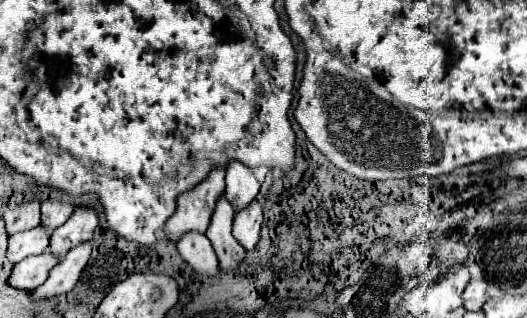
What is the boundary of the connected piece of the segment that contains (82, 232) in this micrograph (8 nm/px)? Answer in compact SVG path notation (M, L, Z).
M76 208L70 220L52 232L48 250L58 260L62 260L74 246L90 240L96 226L98 226L98 214L94 208Z

